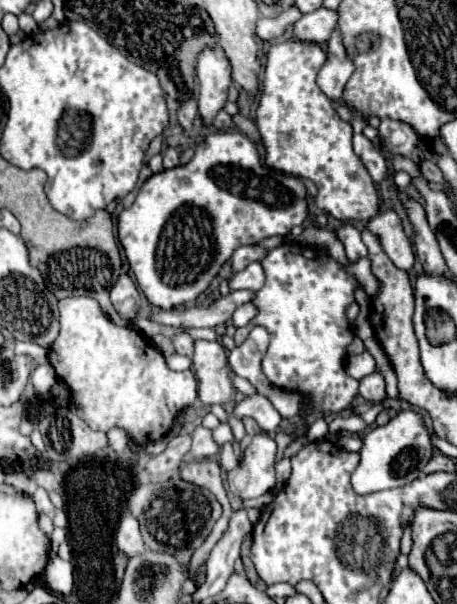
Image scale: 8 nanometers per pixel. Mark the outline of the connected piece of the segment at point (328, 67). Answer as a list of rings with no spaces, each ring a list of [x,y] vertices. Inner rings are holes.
[[[338,29],[330,37],[326,53],[328,53],[328,57],[326,57],[326,61],[318,73],[316,83],[330,99],[340,99],[346,81],[354,73],[354,65],[346,57],[344,45],[342,45],[342,35]]]

